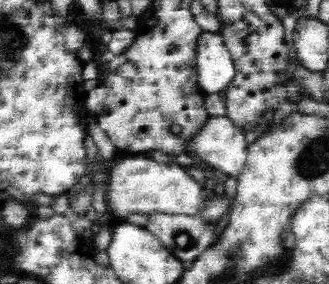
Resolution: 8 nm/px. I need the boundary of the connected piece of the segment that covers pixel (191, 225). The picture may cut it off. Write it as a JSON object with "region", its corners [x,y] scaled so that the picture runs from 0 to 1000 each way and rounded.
{"region":[[[453,743],[441,761],[438,803],[562,926],[587,926],[650,856],[653,789],[611,757]]]}

